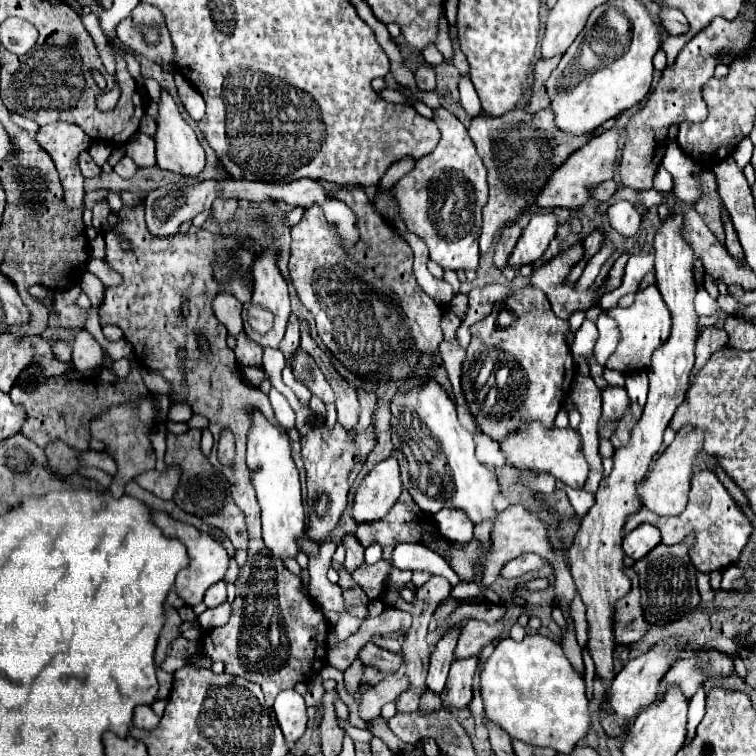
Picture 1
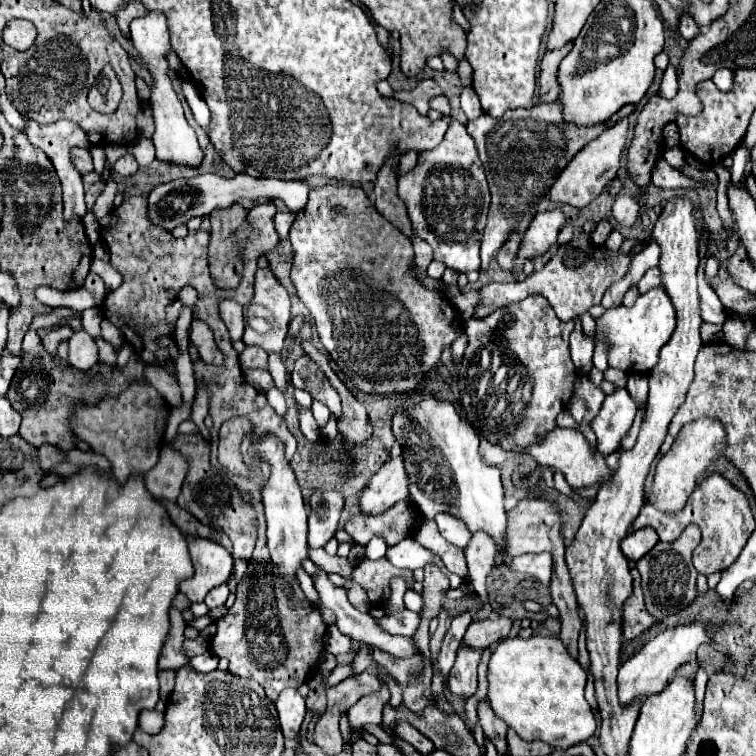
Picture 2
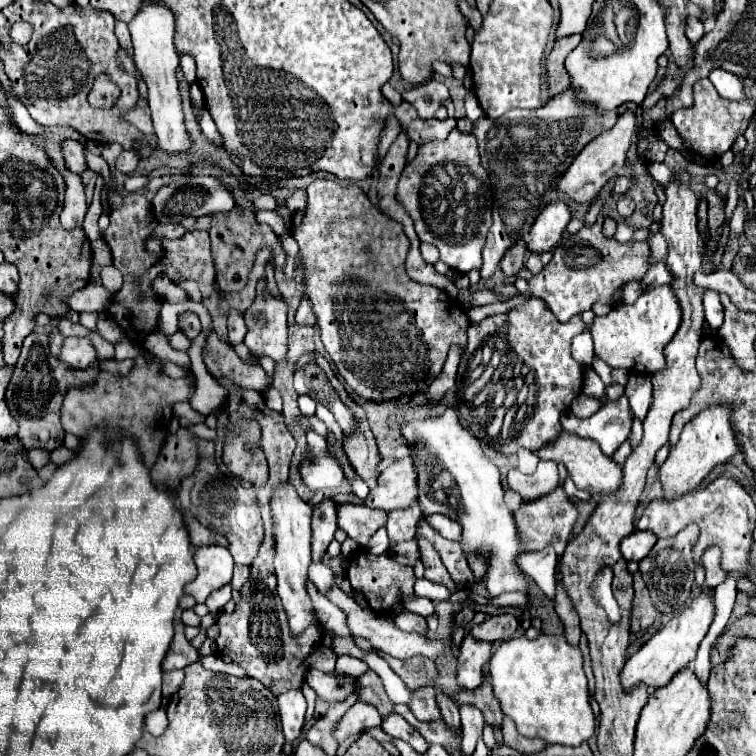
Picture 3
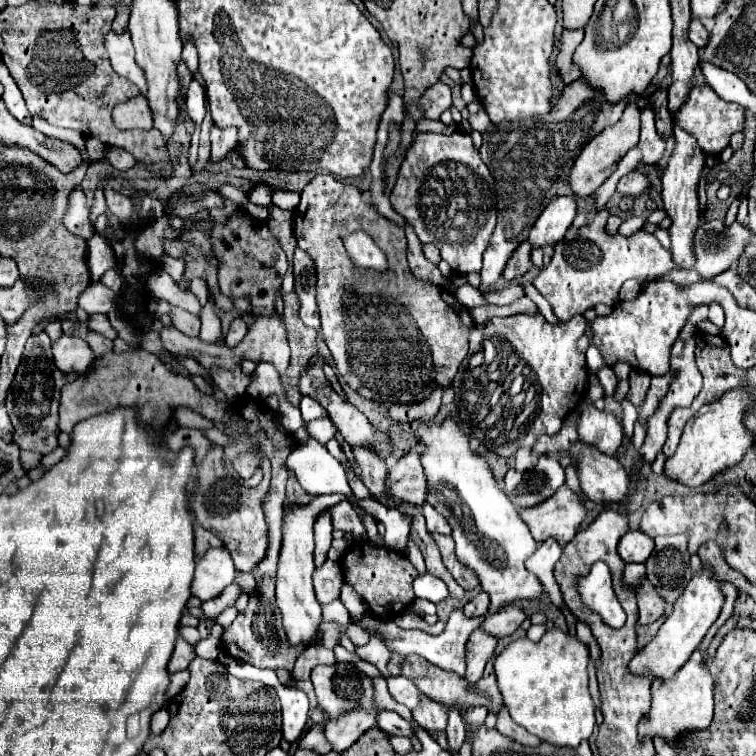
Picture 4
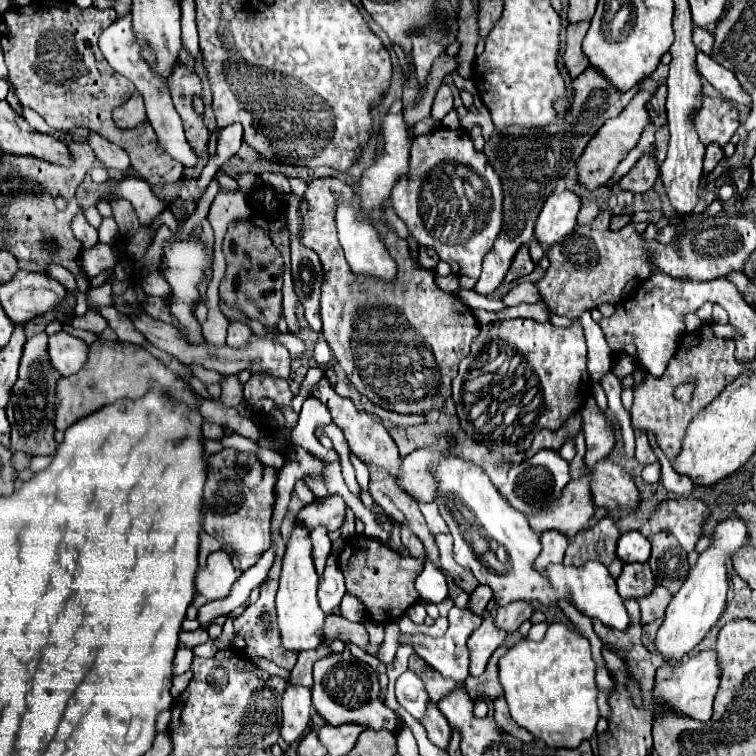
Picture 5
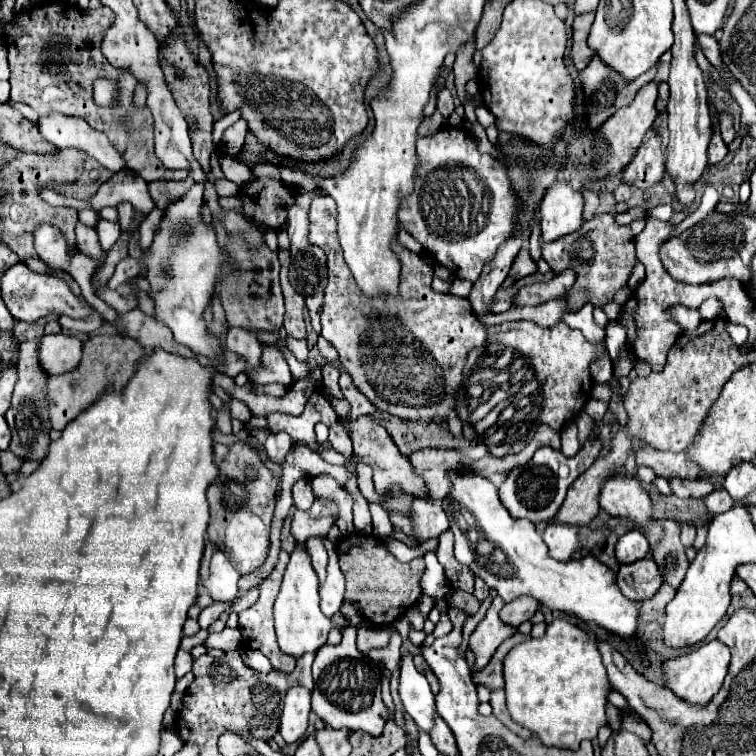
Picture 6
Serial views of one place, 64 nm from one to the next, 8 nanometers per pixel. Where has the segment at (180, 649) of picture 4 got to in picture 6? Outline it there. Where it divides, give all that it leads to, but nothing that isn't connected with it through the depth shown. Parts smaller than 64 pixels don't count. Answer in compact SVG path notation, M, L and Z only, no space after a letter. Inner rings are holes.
M180 650L178 656L176 656L176 676L182 678L182 676L188 674L190 670L192 670L192 656L190 656L190 652Z

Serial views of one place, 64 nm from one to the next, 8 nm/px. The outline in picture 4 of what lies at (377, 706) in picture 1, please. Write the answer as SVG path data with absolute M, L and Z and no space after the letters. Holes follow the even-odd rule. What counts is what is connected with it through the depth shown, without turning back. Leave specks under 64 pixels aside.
M352 710L350 714L338 718L338 720L330 720L326 722L324 728L324 736L328 740L328 744L332 744L334 752L346 752L346 748L350 748L358 736L370 728L376 726L376 714L374 712L364 712L364 710Z

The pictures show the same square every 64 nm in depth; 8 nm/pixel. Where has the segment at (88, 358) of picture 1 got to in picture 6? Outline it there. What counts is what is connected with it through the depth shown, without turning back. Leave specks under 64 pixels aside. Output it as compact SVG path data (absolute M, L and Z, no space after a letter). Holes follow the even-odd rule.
M64 334L42 336L38 342L38 362L42 372L60 374L76 368L82 358L82 342Z

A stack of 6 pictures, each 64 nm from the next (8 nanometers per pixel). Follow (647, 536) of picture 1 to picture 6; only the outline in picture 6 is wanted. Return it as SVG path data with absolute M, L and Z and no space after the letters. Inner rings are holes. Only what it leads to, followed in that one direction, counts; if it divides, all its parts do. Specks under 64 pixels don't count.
M630 530L616 542L616 560L620 564L632 564L636 560L646 558L650 546L640 530Z

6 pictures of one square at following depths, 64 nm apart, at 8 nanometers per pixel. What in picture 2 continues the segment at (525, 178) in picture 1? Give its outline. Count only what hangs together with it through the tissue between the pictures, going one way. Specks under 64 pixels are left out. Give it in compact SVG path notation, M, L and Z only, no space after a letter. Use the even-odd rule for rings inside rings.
M560 100L552 104L534 104L532 108L508 110L502 118L482 114L468 122L468 134L476 140L476 148L486 170L486 178L492 192L492 204L488 210L488 224L482 236L482 270L490 268L490 260L496 256L504 240L512 232L524 236L528 224L548 200L548 192L568 162L594 138L598 138L608 126L606 122L594 126L576 126L564 122L564 108Z

